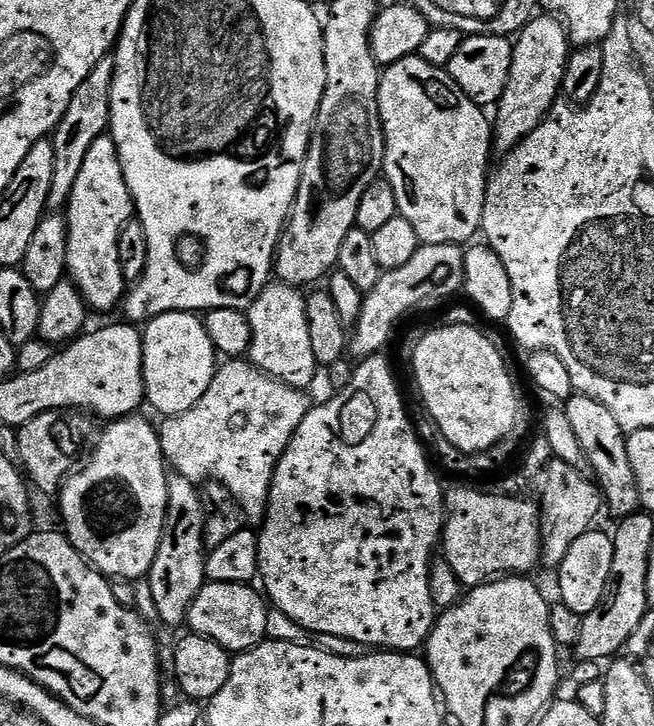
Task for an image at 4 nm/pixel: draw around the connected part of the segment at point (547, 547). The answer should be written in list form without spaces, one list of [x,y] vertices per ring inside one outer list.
[[[555,458],[549,460],[544,467],[544,508],[542,504],[539,563],[552,570],[559,569],[566,554],[570,554],[570,546],[574,546],[574,542],[578,542],[578,538],[593,527],[592,519],[599,514],[600,508],[602,509],[601,489],[584,475],[581,469]]]

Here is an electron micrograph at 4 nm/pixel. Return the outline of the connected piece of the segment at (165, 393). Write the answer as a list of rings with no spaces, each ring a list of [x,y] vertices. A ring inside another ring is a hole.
[[[167,312],[149,321],[142,335],[144,392],[149,406],[166,418],[192,409],[209,389],[218,366],[218,353],[203,319],[193,312]]]

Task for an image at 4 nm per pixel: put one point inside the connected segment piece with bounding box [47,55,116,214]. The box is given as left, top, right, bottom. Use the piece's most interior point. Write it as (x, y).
(88, 116)

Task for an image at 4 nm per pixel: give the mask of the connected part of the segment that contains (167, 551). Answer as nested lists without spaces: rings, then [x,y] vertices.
[[[175,474],[168,478],[168,513],[164,523],[162,540],[158,542],[158,554],[148,572],[146,583],[152,595],[152,604],[164,624],[183,625],[188,619],[190,602],[198,598],[198,590],[206,583],[204,561],[204,511],[199,487],[184,476]]]

